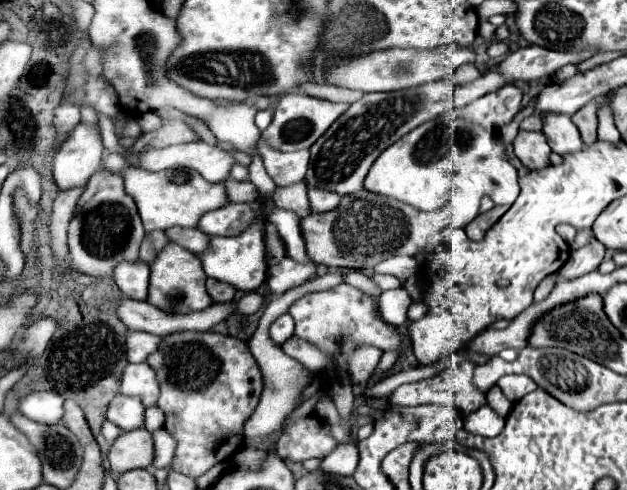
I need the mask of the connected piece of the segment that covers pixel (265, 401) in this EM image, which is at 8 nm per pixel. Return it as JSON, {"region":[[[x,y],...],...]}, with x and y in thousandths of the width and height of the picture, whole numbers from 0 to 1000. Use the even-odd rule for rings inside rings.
{"region":[[[530,555],[530,559],[517,559],[517,563],[504,563],[501,571],[491,571],[488,580],[475,584],[475,588],[466,588],[453,600],[447,600],[443,608],[431,612],[431,620],[424,624],[418,649],[415,649],[415,661],[408,669],[408,678],[402,682],[402,690],[396,694],[396,706],[399,706],[399,718],[402,727],[408,731],[415,755],[418,755],[418,771],[421,771],[421,800],[418,800],[418,812],[415,812],[415,824],[411,833],[405,837],[405,845],[392,857],[389,865],[389,886],[392,894],[402,894],[402,890],[424,890],[431,882],[437,882],[440,873],[447,873],[447,865],[453,861],[453,853],[475,829],[475,812],[485,796],[485,788],[491,784],[491,767],[494,767],[494,755],[488,755],[482,743],[475,743],[469,731],[456,727],[450,718],[447,706],[440,706],[434,694],[431,694],[431,682],[427,682],[427,669],[431,661],[459,633],[459,624],[482,608],[485,600],[491,596],[501,596],[501,592],[523,592],[523,588],[533,588],[539,580],[549,576],[549,559],[545,555]]]}

